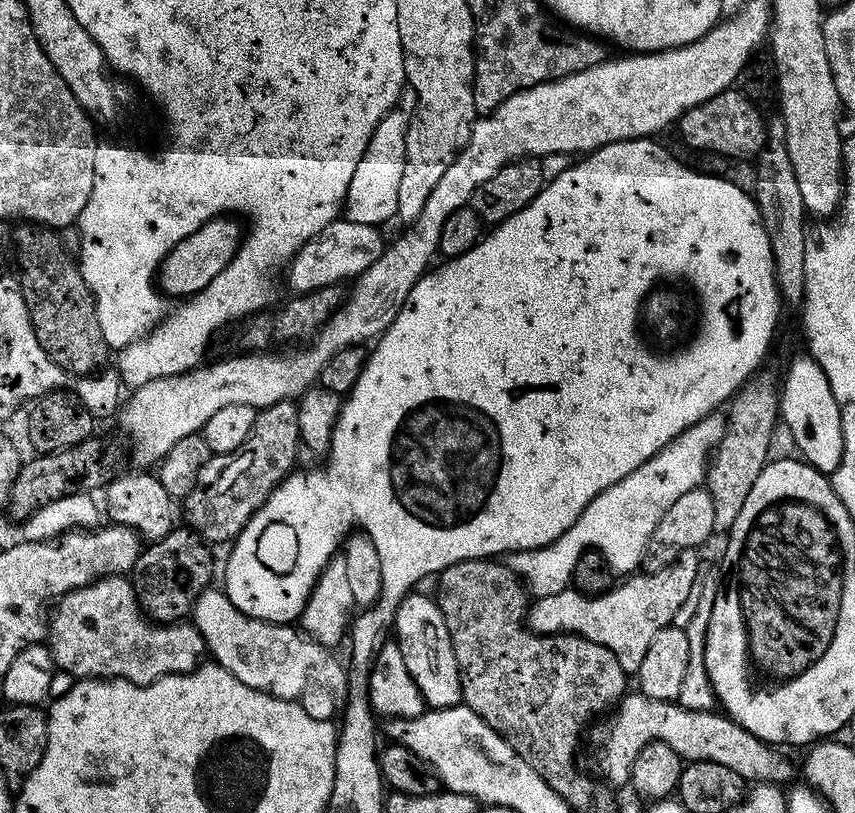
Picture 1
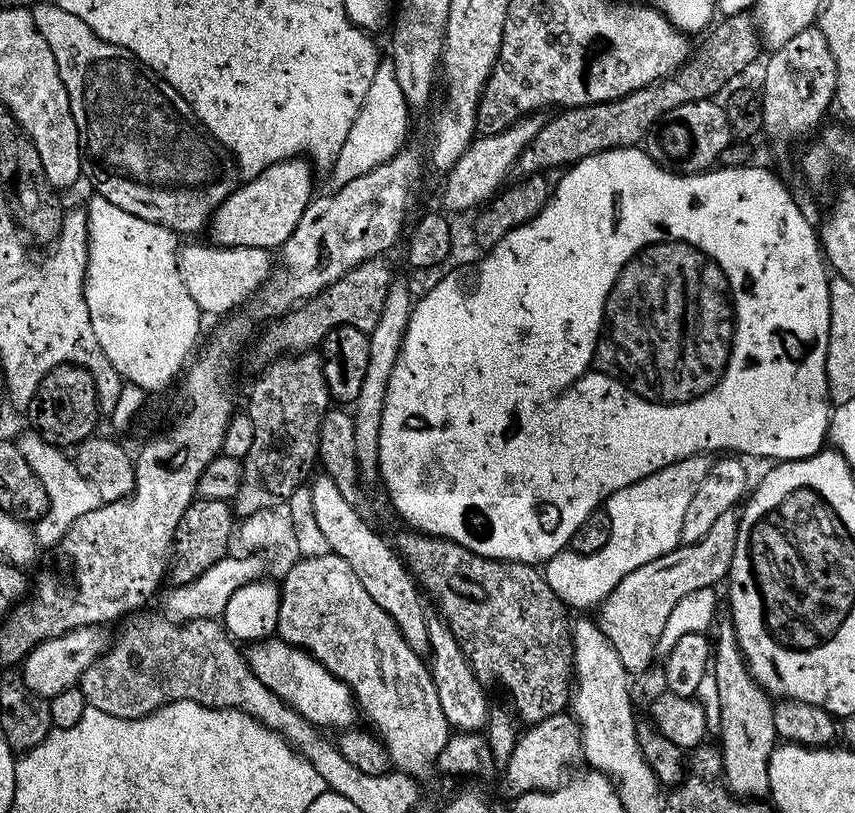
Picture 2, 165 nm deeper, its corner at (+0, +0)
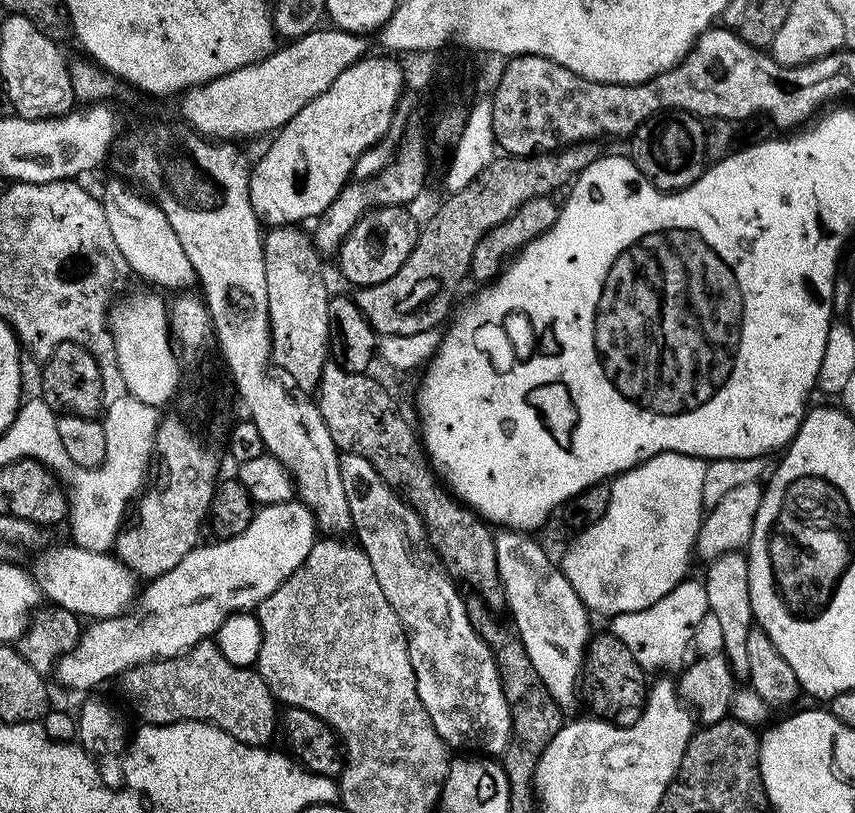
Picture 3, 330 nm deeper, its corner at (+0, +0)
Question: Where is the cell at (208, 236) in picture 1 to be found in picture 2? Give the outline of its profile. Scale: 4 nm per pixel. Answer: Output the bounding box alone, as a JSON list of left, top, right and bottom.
[206,158,313,250]

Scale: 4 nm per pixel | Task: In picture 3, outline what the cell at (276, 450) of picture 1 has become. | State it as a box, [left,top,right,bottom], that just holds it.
[264,226,330,390]

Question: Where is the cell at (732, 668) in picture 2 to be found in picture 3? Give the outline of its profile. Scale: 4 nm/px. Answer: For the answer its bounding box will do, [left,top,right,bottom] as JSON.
[702,551,754,678]

